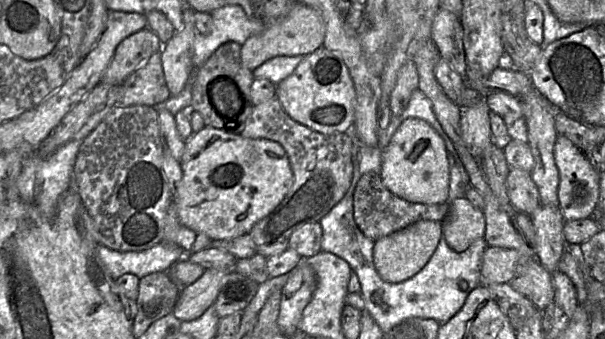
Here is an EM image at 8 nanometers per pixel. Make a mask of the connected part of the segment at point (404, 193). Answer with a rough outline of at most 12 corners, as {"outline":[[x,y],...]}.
{"outline":[[405,119],[381,151],[393,194],[446,202],[444,140]]}

